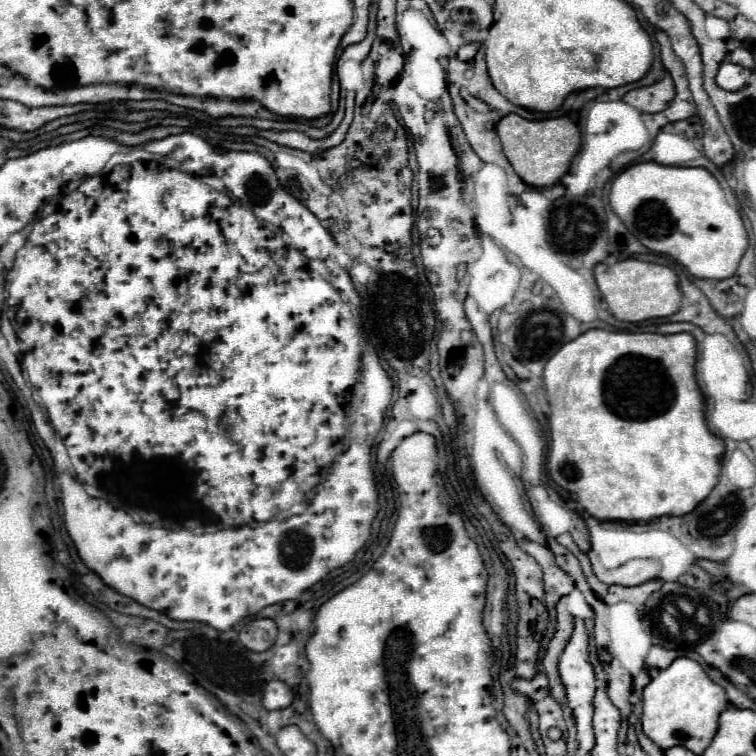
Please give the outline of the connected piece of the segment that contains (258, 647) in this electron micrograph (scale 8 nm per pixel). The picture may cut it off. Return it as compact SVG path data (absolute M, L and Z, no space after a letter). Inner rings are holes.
M269 618L251 620L239 632L241 644L245 648L253 650L253 652L265 652L265 650L269 650L273 646L275 638L277 638L277 626Z

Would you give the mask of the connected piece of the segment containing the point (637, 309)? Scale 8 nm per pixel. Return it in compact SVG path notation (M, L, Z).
M637 258L619 260L613 266L597 264L595 280L603 294L603 302L617 320L625 322L643 322L649 318L667 318L679 310L681 290L677 274L663 264L641 262Z

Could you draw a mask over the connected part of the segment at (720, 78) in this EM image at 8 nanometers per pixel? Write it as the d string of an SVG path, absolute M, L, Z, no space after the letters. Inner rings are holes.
M723 62L719 68L719 74L717 74L717 84L723 90L735 92L735 90L747 86L749 76L751 76L751 70L743 68L739 64L733 64L733 62Z

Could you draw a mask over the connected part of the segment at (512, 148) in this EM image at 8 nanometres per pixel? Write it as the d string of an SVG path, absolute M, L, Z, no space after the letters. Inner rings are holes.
M507 114L497 122L497 134L503 142L507 160L511 162L517 176L533 188L549 188L559 184L561 176L567 172L571 158L581 146L579 128L567 118L549 118L549 120L525 120L517 114Z

